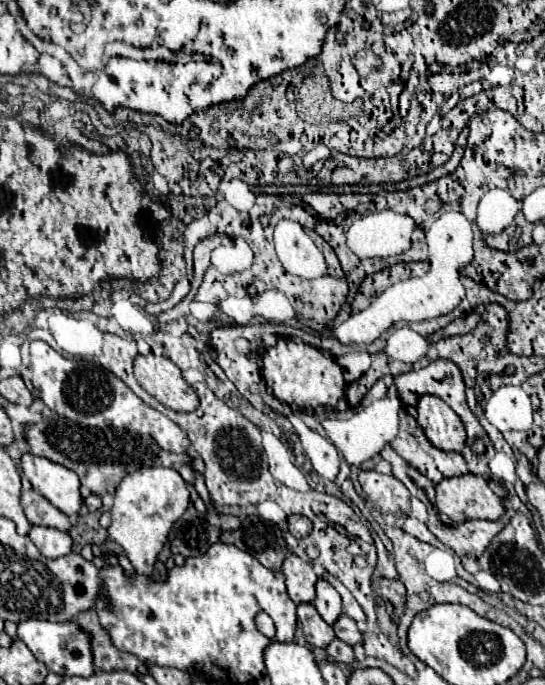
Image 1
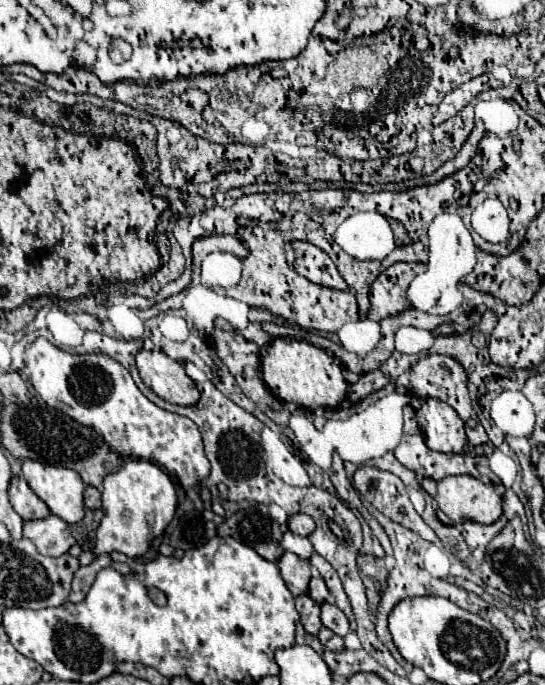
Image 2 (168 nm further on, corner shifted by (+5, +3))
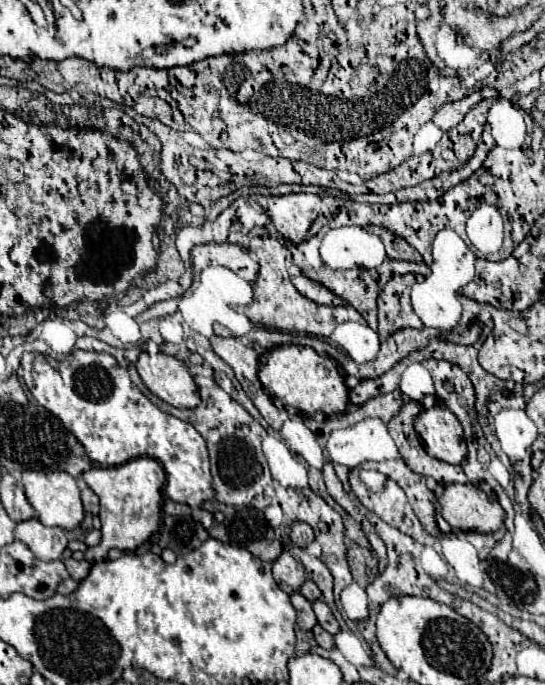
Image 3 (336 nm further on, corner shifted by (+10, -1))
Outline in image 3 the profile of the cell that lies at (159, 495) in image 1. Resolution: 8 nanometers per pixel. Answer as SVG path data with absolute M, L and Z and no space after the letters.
M136 458L122 466L112 466L112 468L94 466L90 472L84 472L82 478L100 498L100 506L102 506L100 508L100 522L102 522L100 544L84 552L90 564L106 560L106 554L112 548L118 548L122 552L136 550L158 530L160 512L162 512L162 486L164 486L166 474L154 458Z

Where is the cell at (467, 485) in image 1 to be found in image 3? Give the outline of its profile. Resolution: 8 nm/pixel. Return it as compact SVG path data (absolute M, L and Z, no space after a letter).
M450 484L444 488L444 494L438 498L442 518L452 526L452 530L476 530L476 532L494 532L504 524L504 510L496 498L486 496L480 488L472 484Z

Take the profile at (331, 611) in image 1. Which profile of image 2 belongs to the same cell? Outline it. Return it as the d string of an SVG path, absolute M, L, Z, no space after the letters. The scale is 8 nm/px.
M315 576L309 584L309 596L317 602L317 604L323 604L323 602L331 602L331 594L325 586L325 580L321 576Z

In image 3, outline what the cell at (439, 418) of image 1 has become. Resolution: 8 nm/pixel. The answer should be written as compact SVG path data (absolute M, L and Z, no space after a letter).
M432 406L430 410L422 410L418 414L418 418L414 420L414 428L420 434L424 448L430 456L444 460L448 464L460 464L466 456L466 442L462 436L462 426L458 422L458 418L446 408L446 406Z

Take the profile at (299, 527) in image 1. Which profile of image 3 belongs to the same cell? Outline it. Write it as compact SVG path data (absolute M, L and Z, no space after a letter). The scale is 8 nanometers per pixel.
M294 522L292 532L290 532L290 540L292 540L292 544L304 548L306 544L310 544L314 540L314 530L306 522Z

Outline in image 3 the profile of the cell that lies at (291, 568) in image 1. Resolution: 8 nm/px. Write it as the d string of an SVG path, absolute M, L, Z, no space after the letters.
M284 550L280 554L280 558L274 562L272 566L274 570L274 580L276 584L286 592L286 594L294 594L302 588L302 584L306 582L306 572L304 566L288 552Z

